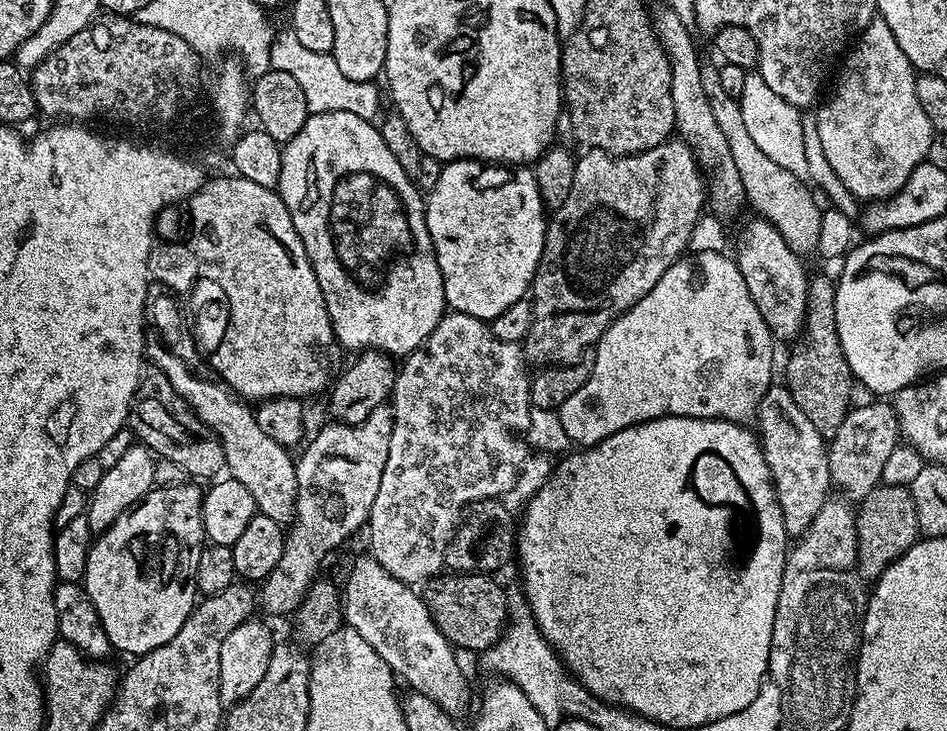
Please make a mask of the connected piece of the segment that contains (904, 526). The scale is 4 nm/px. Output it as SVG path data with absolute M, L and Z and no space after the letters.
M881 483L865 500L859 501L858 511L855 513L857 530L857 562L856 570L861 580L875 582L880 575L892 565L895 560L902 558L906 550L910 550L921 535L918 526L918 510L912 501L912 493L903 484Z

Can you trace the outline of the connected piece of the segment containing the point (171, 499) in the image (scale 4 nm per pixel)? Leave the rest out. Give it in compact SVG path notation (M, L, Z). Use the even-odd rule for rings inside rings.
M181 482L165 488L153 487L135 508L118 517L107 530L95 537L86 558L82 587L90 602L94 602L94 610L102 622L109 645L115 651L117 648L120 652L129 652L129 657L139 658L158 650L158 646L166 646L170 638L182 630L182 622L186 622L198 603L196 567L206 537L200 517L204 492L196 484L199 483Z

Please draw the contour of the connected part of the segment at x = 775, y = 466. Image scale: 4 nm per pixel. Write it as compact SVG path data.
M773 382L762 394L760 408L756 412L760 449L764 451L766 466L770 470L772 485L782 510L782 522L789 537L799 538L810 526L822 506L830 499L834 485L828 465L828 444L826 438L802 414L798 402L783 383Z

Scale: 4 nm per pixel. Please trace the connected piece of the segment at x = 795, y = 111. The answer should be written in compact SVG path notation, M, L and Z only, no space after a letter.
M758 70L747 71L739 102L746 130L758 148L769 155L778 166L782 166L800 180L807 181L809 170L806 146L803 145L803 111L771 90Z

